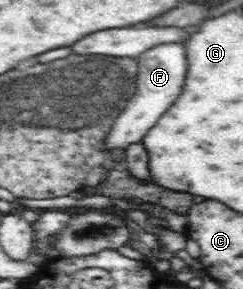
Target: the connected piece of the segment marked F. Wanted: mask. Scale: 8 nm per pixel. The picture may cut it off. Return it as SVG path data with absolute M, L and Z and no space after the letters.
M167 42L167 44L157 44L151 50L145 50L139 58L138 83L135 84L135 93L124 104L123 110L113 122L107 138L105 138L106 150L126 150L129 144L135 144L145 136L145 132L157 122L157 118L167 110L167 106L175 100L179 94L179 88L183 86L185 78L185 50L183 44L179 42Z

